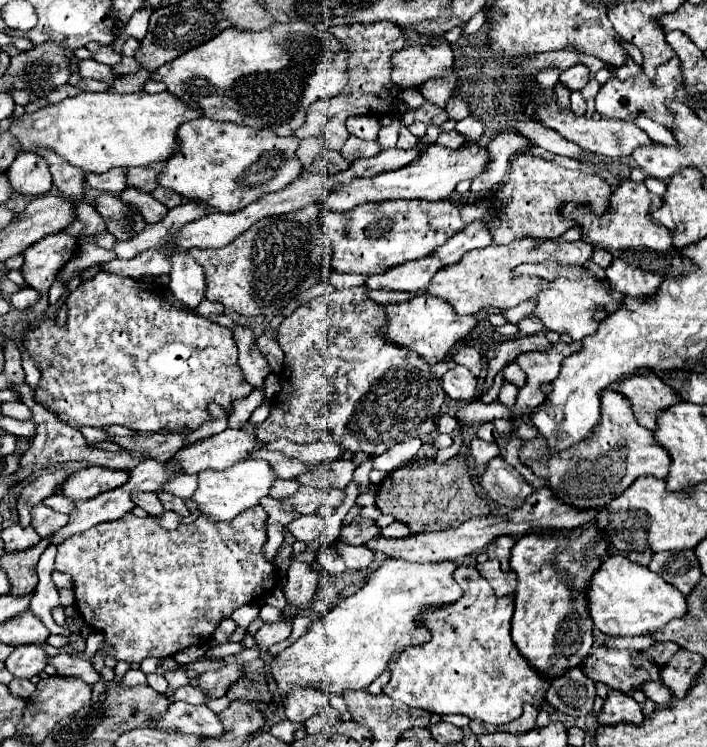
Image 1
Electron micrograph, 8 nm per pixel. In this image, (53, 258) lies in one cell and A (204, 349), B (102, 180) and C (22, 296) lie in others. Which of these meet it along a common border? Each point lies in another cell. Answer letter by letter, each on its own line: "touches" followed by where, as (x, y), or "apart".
A: touches (42, 314)
B: apart
C: touches (39, 294)

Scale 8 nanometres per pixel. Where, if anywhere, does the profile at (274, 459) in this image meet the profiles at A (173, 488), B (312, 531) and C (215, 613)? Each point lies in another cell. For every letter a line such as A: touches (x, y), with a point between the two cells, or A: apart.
A: apart
B: apart
C: apart

